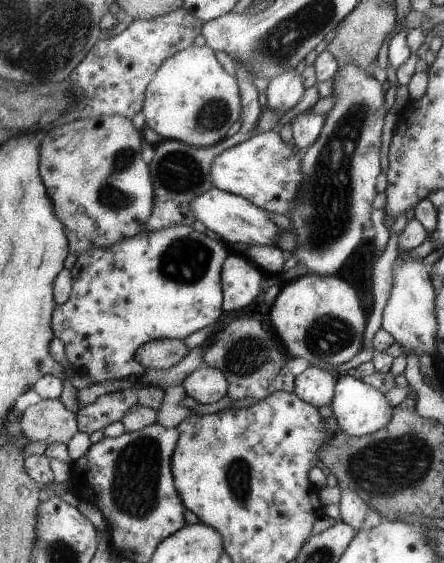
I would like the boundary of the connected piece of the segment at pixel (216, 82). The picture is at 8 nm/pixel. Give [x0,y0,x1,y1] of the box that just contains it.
[142,45,242,148]

